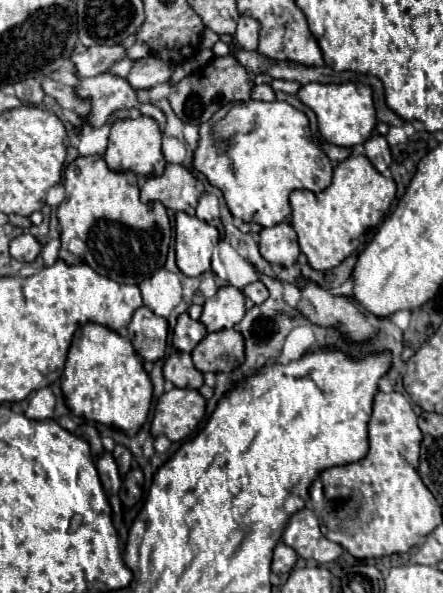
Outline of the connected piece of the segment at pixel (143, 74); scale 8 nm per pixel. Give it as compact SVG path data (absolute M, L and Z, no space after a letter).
M148 56L148 58L142 58L140 62L136 62L136 66L132 68L132 72L130 72L130 76L126 80L136 90L152 88L156 84L170 82L172 72L174 72L174 68L172 68L170 62L158 60L156 56Z

